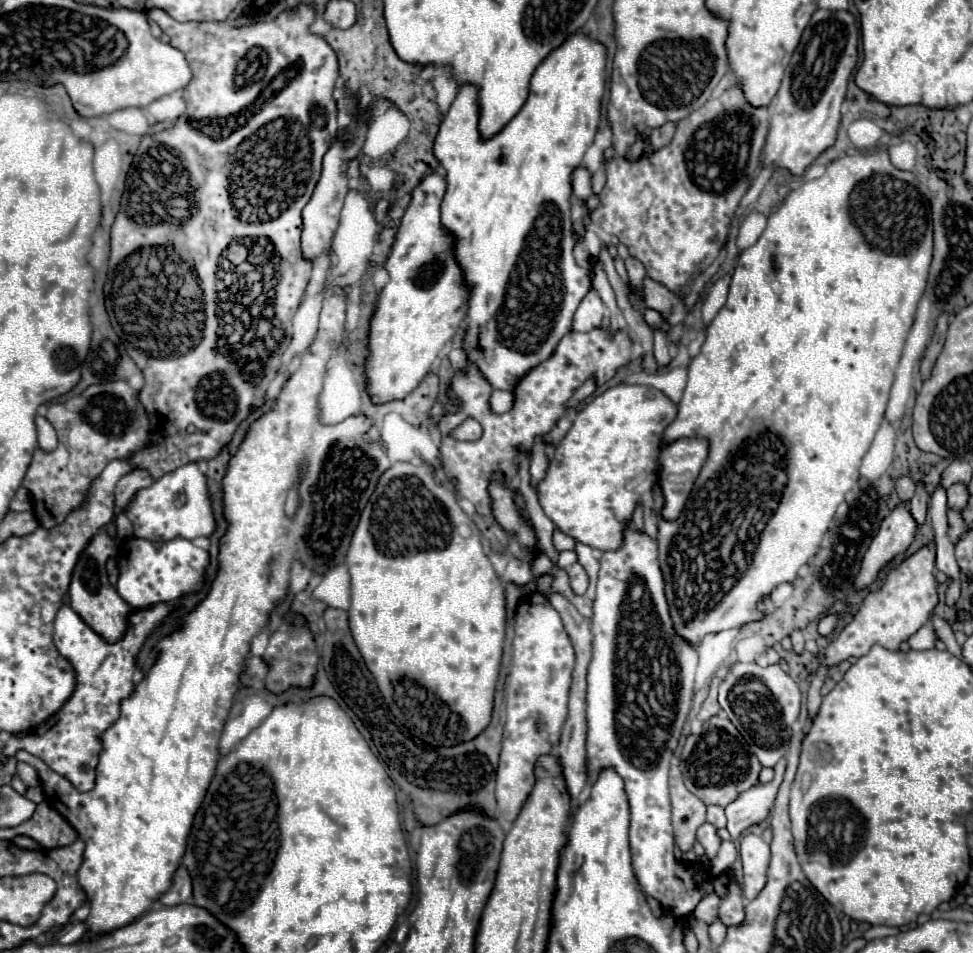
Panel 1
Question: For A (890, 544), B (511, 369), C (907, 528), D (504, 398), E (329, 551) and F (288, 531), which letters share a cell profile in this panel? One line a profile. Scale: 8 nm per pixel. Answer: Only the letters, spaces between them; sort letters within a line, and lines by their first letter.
A C
B
D
E F

